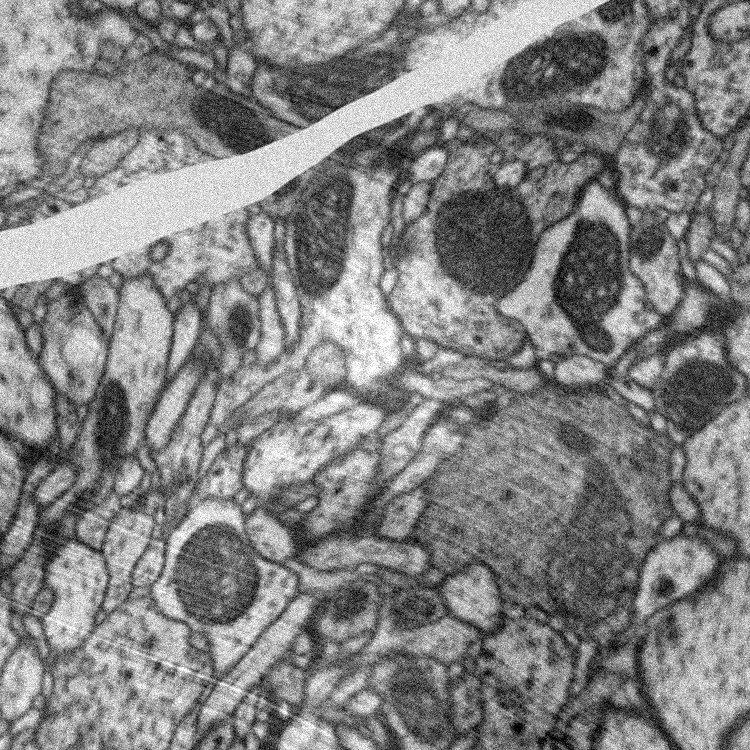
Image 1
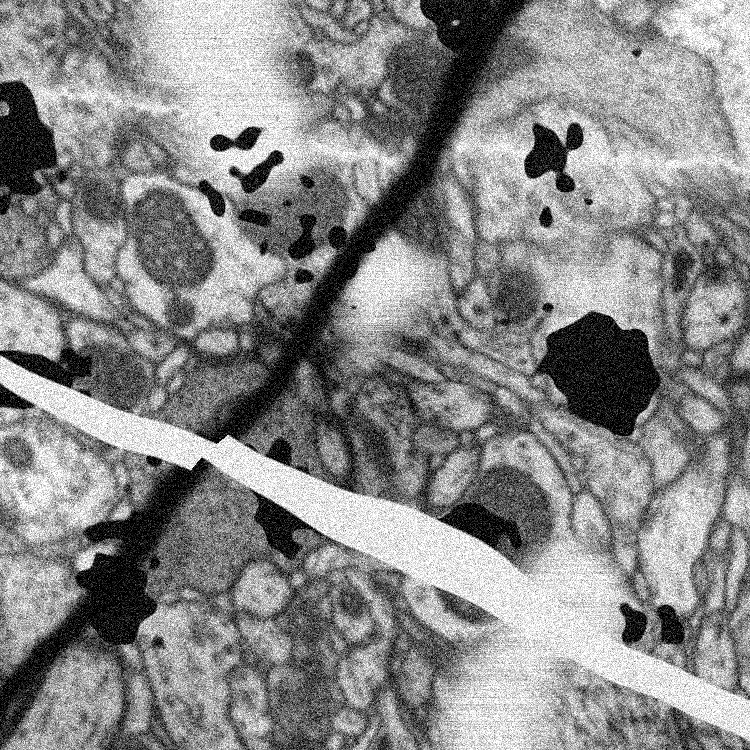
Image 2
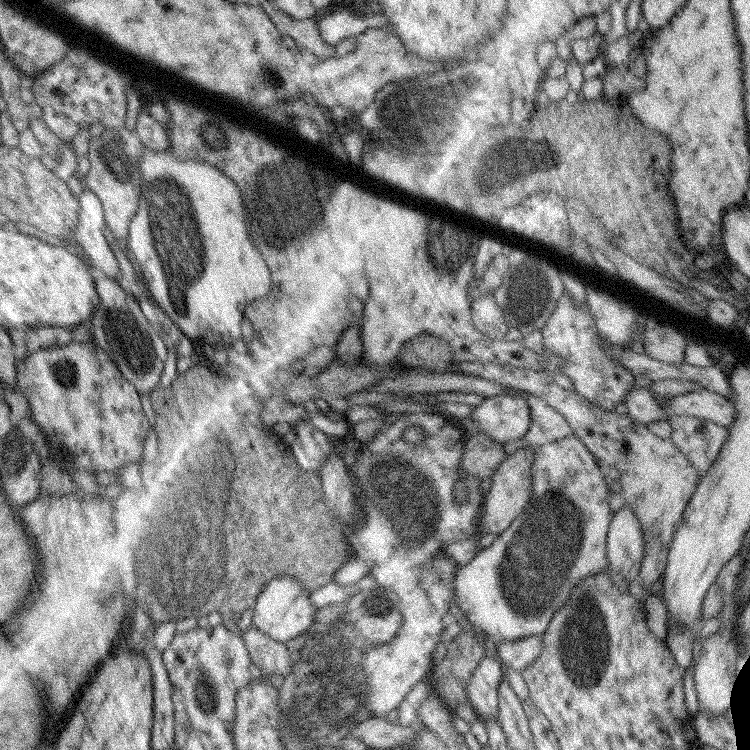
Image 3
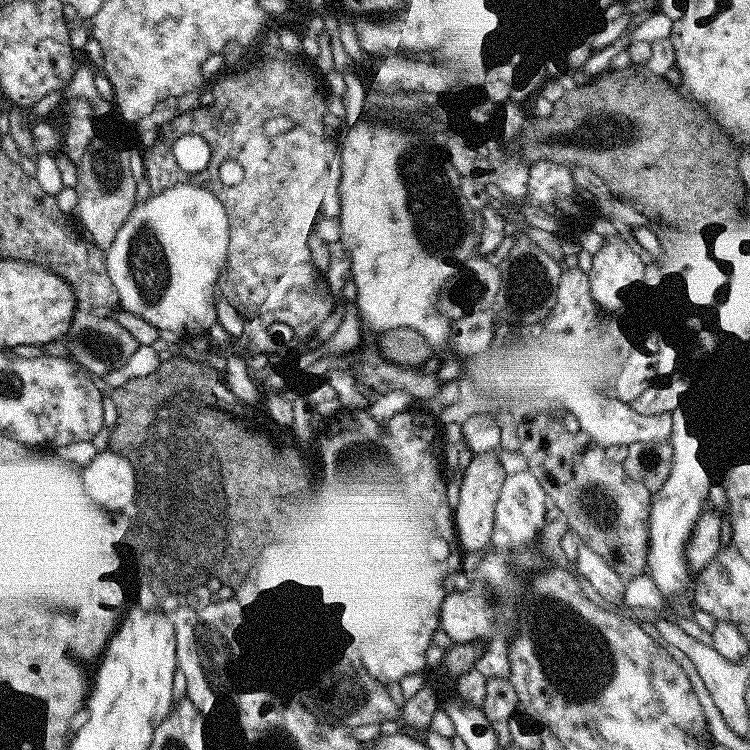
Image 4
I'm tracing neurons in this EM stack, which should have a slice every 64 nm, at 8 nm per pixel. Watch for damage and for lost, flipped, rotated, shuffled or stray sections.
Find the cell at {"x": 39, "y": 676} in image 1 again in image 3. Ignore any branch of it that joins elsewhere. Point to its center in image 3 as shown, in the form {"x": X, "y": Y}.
{"x": 711, "y": 682}

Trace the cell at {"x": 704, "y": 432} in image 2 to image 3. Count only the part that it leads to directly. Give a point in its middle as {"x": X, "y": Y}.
{"x": 641, "y": 407}

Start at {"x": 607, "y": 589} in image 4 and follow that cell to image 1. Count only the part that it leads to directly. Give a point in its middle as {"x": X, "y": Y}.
{"x": 150, "y": 570}

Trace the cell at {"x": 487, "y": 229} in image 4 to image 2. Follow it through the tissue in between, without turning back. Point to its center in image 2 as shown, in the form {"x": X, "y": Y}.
{"x": 460, "y": 266}

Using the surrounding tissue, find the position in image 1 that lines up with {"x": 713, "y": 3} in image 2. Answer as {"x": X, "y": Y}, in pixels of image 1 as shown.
{"x": 39, "y": 19}

